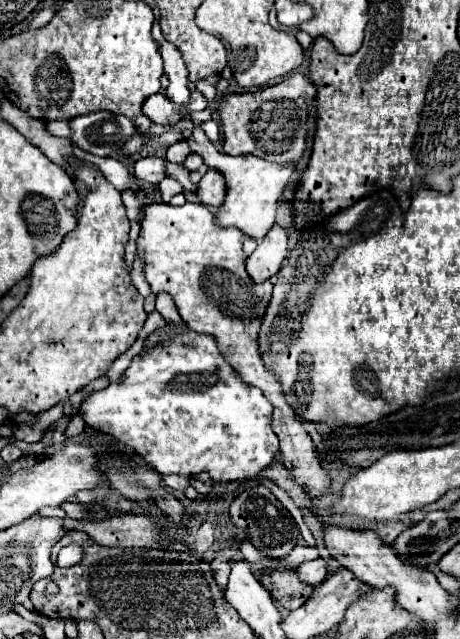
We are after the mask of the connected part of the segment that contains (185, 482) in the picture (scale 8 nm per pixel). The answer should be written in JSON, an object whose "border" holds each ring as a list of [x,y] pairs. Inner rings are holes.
{"border":[[[178,475],[164,476],[163,481],[165,486],[176,491],[183,491],[190,486],[189,478]]]}

